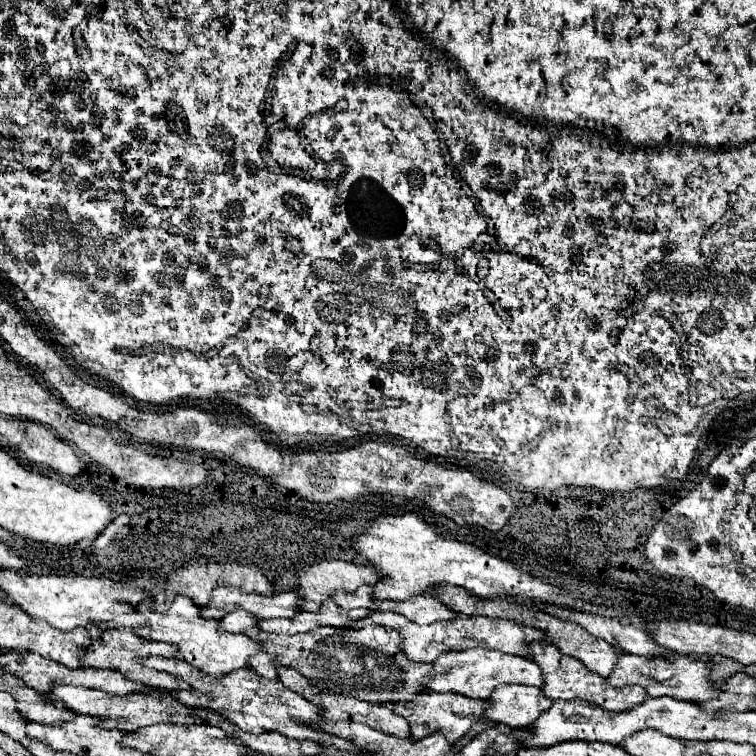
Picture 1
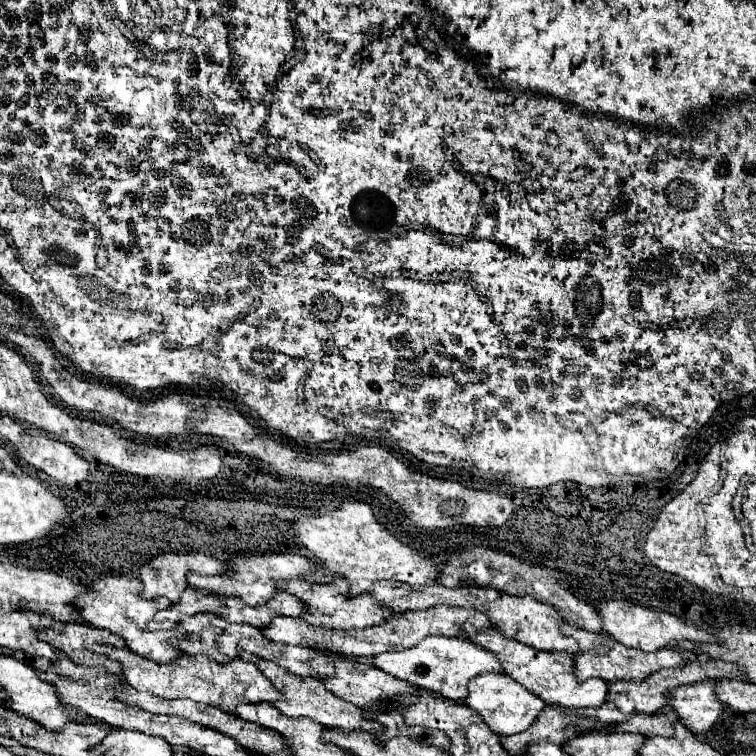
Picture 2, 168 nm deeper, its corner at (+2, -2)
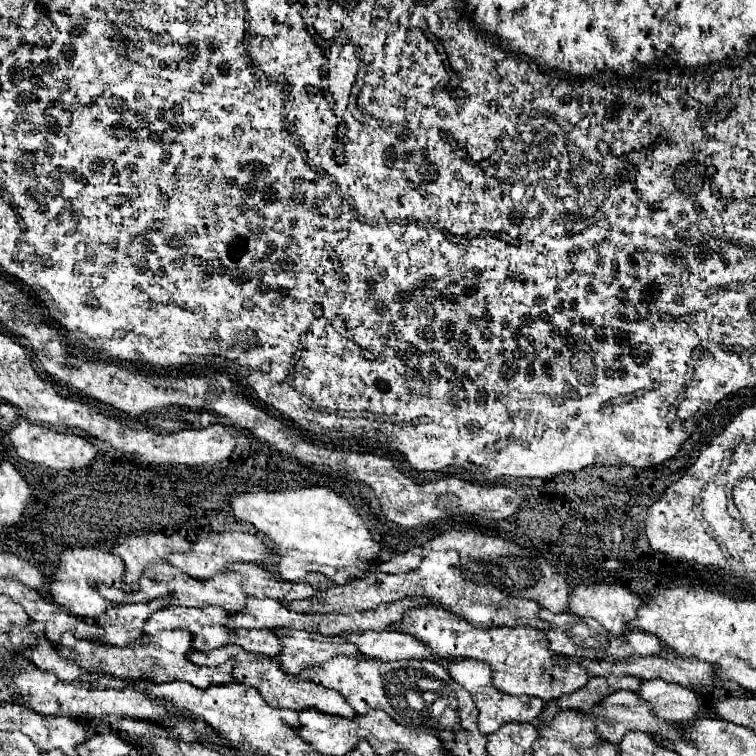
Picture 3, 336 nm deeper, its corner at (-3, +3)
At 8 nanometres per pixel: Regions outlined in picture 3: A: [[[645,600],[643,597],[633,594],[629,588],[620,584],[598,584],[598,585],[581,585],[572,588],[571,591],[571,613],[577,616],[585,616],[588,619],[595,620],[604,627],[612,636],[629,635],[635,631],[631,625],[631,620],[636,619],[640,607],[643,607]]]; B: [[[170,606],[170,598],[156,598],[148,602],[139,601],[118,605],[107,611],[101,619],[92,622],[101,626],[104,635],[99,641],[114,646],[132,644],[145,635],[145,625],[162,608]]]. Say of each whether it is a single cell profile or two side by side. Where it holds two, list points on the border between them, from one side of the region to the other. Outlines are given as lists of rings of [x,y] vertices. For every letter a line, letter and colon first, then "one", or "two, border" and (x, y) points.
A: one
B: one

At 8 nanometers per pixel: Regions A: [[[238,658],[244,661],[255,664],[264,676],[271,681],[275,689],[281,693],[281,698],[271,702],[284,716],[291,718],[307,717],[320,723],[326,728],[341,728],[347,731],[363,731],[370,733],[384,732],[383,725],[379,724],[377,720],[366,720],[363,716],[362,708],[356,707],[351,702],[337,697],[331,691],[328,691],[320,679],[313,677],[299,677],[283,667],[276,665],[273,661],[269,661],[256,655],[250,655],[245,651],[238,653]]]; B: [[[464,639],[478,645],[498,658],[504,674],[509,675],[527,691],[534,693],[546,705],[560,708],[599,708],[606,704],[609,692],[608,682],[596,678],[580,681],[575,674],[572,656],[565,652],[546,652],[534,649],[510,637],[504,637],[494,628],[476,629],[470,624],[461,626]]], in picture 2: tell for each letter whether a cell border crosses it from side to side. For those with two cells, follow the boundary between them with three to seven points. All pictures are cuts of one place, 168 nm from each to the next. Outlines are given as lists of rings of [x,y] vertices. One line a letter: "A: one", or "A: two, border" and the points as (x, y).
A: one
B: one

